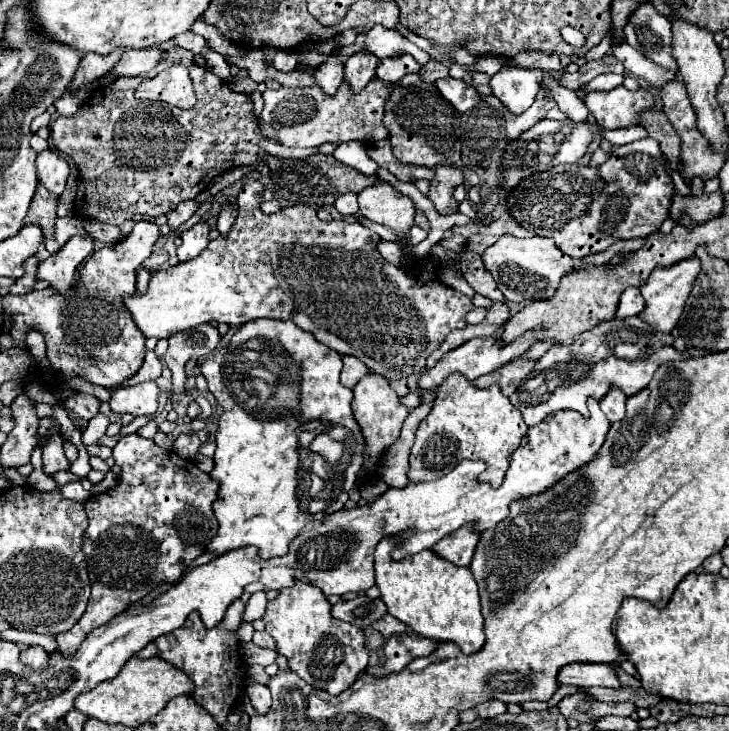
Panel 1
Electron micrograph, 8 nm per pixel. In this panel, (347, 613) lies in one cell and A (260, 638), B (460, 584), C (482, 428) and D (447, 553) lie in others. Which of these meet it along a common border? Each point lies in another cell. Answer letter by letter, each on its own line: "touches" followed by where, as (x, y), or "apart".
A: apart
B: touches (384, 603)
C: apart
D: apart

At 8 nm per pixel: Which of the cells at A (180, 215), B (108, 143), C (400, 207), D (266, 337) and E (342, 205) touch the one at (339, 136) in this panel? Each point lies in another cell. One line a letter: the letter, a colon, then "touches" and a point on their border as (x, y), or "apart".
A: apart
B: touches (279, 140)
C: apart
D: apart
E: apart

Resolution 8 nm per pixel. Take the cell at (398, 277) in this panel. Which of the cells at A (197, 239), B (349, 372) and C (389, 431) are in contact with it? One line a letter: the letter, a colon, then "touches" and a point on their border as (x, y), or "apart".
A: touches (195, 256)
B: touches (359, 359)
C: touches (380, 375)

